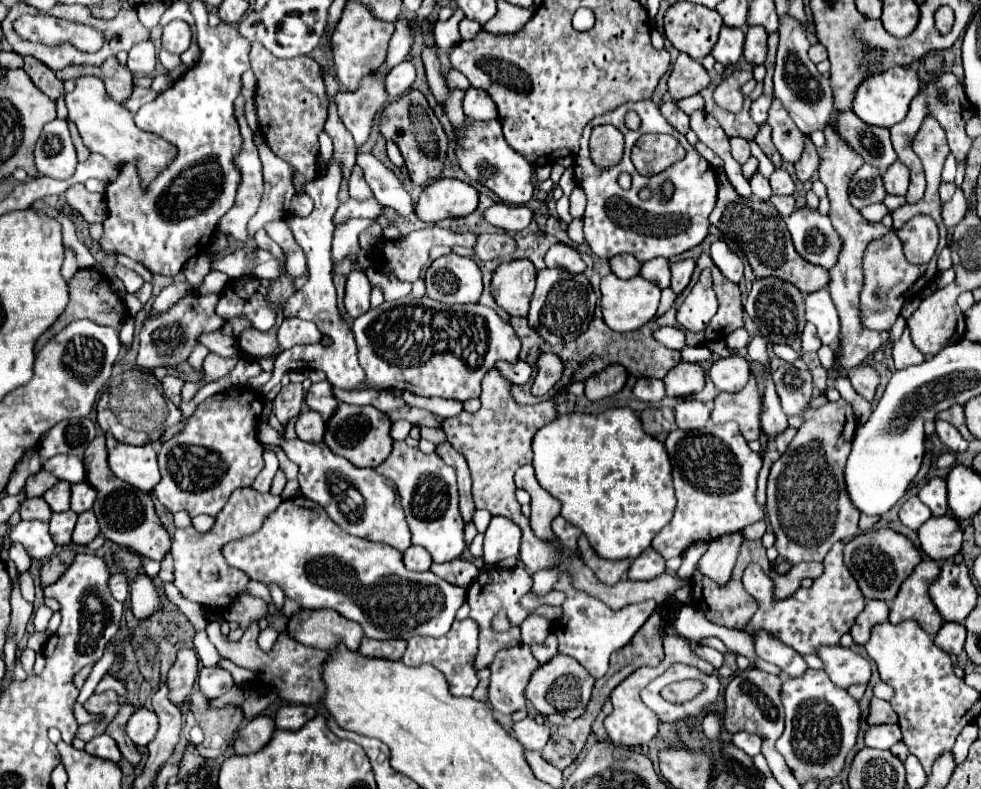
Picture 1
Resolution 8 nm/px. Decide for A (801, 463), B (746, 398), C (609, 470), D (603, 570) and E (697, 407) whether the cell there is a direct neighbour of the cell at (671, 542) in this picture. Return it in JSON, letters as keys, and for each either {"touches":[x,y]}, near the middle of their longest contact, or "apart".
{"A":{"touches":[765,512]},"B":{"touches":[737,427]},"C":{"touches":[674,490]},"D":"apart","E":{"touches":[693,429]}}

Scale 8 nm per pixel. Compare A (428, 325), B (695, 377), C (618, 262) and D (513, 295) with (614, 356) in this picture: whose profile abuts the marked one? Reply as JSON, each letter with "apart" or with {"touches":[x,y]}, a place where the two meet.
{"A":{"touches":[518,338]},"B":{"touches":[671,368]},"C":"apart","D":{"touches":[517,316]}}

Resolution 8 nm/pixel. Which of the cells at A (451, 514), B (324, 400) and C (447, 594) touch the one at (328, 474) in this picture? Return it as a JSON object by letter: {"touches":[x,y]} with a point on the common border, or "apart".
{"A":{"touches":[399,501]},"B":"apart","C":{"touches":[348,533]}}

